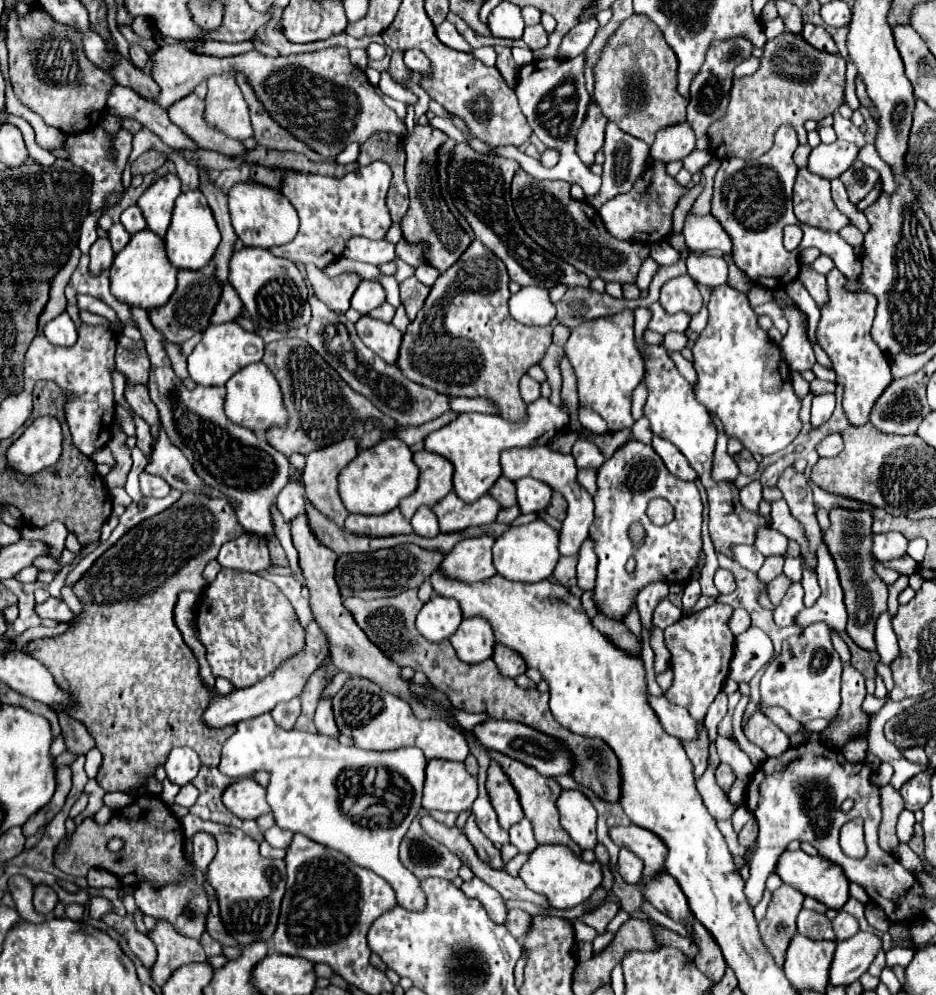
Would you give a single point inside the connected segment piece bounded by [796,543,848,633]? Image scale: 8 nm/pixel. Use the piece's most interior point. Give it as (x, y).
(829, 608)

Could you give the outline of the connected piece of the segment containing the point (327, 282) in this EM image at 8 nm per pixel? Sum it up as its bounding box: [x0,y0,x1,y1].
[308,265,362,311]

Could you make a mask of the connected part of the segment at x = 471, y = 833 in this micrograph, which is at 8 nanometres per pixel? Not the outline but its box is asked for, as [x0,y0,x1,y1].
[464,815,504,871]

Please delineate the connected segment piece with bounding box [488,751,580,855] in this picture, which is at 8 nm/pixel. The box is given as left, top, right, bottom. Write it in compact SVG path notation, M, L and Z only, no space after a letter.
M488 751L490 759L498 761L500 767L504 769L504 773L508 775L508 779L512 781L516 793L520 795L520 803L522 803L522 809L524 809L524 815L530 819L532 823L532 829L534 829L534 835L536 835L536 841L538 843L560 843L560 845L566 845L570 847L576 855L580 855L580 847L568 837L568 833L560 827L560 821L558 821L558 811L556 811L556 799L562 791L562 787L550 779L550 777L544 777L540 775L538 771L532 771L528 765L520 763L520 761L514 761L514 759L508 759L508 755L500 755L498 751Z

